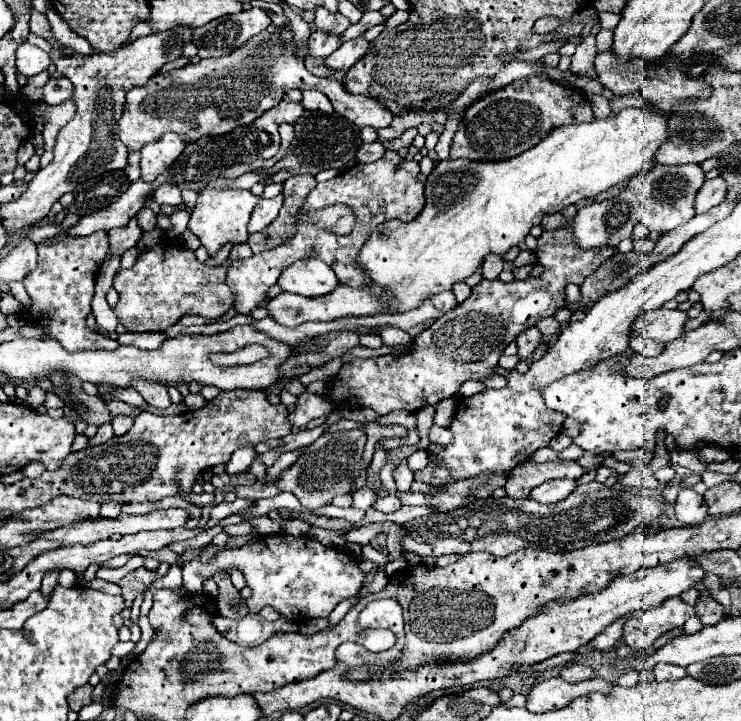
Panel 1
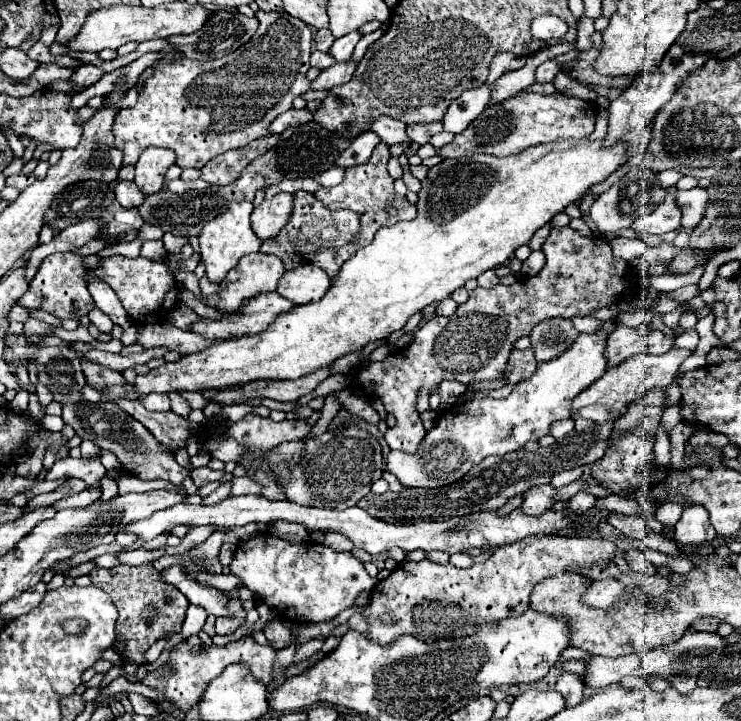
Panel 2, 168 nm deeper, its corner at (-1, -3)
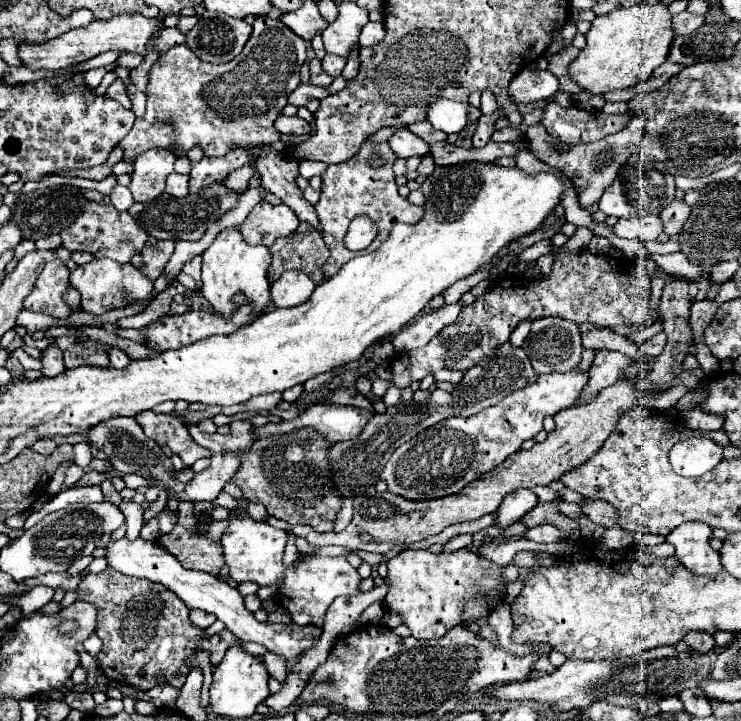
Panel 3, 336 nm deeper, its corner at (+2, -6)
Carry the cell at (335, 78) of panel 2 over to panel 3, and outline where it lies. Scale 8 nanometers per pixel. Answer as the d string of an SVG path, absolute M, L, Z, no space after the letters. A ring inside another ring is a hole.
M300 84L290 96L288 96L288 104L292 106L306 106L310 100L322 100L328 96L328 88L318 88L318 86L310 86L310 84Z

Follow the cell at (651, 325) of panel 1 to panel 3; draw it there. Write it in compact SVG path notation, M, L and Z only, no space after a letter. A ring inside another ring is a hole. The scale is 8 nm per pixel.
M598 350L596 358L588 370L588 382L582 388L582 394L578 396L578 402L574 402L574 406L592 402L600 390L604 390L606 386L612 386L622 376L622 370L626 370L626 366L630 362L632 362L632 358L626 354Z

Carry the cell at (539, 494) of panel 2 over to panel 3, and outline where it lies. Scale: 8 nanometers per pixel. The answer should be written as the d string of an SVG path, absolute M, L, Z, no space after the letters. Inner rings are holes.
M514 490L514 492L510 492L502 500L500 508L496 510L496 526L506 528L506 526L518 522L536 504L538 504L538 498L532 494L532 490Z

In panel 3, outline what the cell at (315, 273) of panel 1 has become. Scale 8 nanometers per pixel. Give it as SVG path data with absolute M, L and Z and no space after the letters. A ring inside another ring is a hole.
M300 270L284 272L276 282L272 282L272 302L276 308L292 308L306 302L316 284Z

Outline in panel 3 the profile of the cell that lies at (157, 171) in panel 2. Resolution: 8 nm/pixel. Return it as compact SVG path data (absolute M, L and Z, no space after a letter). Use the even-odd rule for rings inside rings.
M154 148L136 158L136 168L130 182L130 192L136 202L150 202L164 192L164 182L174 172L176 154L172 150Z

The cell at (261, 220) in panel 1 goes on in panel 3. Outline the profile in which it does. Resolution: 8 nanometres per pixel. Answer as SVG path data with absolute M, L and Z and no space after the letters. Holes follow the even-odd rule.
M262 202L238 226L238 232L242 234L246 244L250 246L262 244L270 248L278 238L294 234L298 224L300 224L298 216L288 206L284 204L272 206L268 202Z

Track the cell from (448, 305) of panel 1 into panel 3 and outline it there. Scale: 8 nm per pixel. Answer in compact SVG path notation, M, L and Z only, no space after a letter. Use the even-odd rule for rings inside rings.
M452 304L452 306L442 306L436 312L428 312L418 316L410 326L402 328L392 344L397 353L400 350L414 350L414 348L422 348L426 346L434 336L440 334L440 330L448 324L452 324L458 318L460 312L460 304Z

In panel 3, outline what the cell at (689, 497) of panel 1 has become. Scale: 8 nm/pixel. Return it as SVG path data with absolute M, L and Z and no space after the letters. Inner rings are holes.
M686 522L666 536L666 542L674 544L676 558L698 576L716 576L722 572L720 554L710 546L708 538L712 528L700 522Z

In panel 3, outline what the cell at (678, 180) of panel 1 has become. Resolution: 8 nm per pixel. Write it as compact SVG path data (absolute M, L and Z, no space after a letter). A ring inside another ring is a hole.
M654 214L618 218L614 224L614 234L620 238L638 238L638 240L656 240L662 234L662 222Z

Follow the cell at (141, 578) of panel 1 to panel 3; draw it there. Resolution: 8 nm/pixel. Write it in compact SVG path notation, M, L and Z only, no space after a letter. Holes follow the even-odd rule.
M110 566L100 574L86 576L78 586L78 600L90 602L98 608L98 624L96 634L102 640L102 650L96 654L96 662L100 662L102 672L108 680L118 684L134 686L136 690L150 690L158 686L158 676L166 676L166 684L174 688L182 688L192 666L186 664L192 654L198 650L210 652L210 666L216 668L224 652L238 642L234 634L220 632L214 634L208 644L202 640L202 630L190 622L190 608L176 596L166 590L166 586L158 586L154 582L146 582L142 578L130 578Z

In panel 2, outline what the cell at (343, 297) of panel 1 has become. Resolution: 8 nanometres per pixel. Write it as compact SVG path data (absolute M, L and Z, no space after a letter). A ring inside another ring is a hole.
M269 293L269 295L257 295L249 305L241 307L235 313L225 315L221 321L211 321L203 319L199 323L193 323L191 331L207 337L207 339L227 339L231 335L255 335L265 331L275 319L291 311L295 305L281 297L279 293Z

